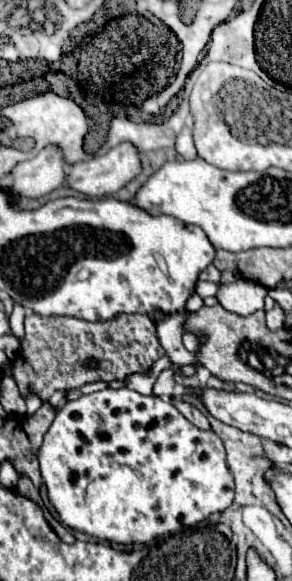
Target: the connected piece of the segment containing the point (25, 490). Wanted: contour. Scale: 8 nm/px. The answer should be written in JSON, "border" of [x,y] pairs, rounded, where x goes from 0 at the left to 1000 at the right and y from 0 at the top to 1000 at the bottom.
{"border":[[[68,824],[62,828],[62,838],[55,838],[55,849],[62,852],[75,852],[75,855],[96,855],[96,859],[110,859],[130,873],[137,873],[137,852],[130,852],[130,842],[110,835],[110,831],[96,831],[96,824]]]}

